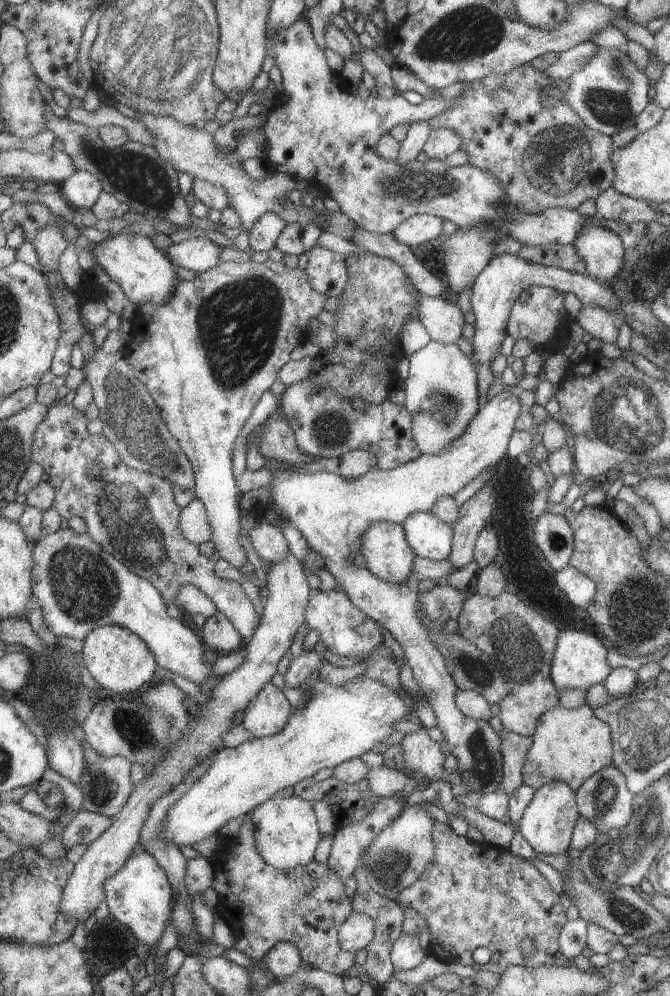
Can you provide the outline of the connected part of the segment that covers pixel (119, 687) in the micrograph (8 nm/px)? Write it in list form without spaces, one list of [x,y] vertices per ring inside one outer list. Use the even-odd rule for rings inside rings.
[[[106,625],[93,630],[84,641],[84,662],[93,679],[105,689],[119,694],[143,688],[157,670],[157,659],[150,647],[129,628]]]

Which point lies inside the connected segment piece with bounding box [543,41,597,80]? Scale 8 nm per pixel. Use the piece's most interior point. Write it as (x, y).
(567, 62)

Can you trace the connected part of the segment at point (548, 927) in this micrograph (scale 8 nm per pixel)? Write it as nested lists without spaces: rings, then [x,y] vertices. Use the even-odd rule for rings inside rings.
[[[433,821],[433,855],[421,875],[408,888],[401,890],[395,898],[395,902],[403,909],[415,910],[427,924],[430,933],[430,946],[428,953],[441,963],[458,963],[470,966],[479,971],[491,971],[501,974],[509,966],[535,967],[541,964],[557,964],[557,966],[573,966],[579,970],[593,970],[594,966],[587,958],[581,955],[565,960],[558,952],[557,936],[561,926],[567,924],[567,907],[563,906],[563,894],[551,886],[551,878],[547,874],[541,874],[521,857],[511,856],[509,852],[499,848],[487,848],[481,852],[481,844],[469,842],[463,836],[456,836],[452,830]],[[523,938],[535,940],[535,952],[531,956],[521,954],[519,942]],[[485,947],[491,958],[487,964],[477,966],[475,964],[475,950],[483,950]]]

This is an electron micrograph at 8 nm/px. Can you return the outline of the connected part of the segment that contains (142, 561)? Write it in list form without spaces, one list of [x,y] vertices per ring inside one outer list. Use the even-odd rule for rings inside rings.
[[[57,402],[50,408],[47,419],[43,420],[35,434],[32,450],[33,461],[43,466],[44,472],[50,477],[55,478],[56,476],[62,480],[61,487],[56,490],[54,508],[67,521],[73,516],[81,517],[93,540],[101,544],[119,562],[126,564],[131,572],[149,579],[161,592],[166,602],[175,600],[177,590],[183,584],[191,584],[199,588],[205,597],[213,602],[216,611],[221,612],[230,620],[235,630],[242,636],[242,640],[248,641],[253,635],[255,627],[258,626],[260,617],[254,612],[253,605],[243,593],[238,582],[215,578],[211,560],[207,556],[201,556],[197,545],[191,544],[182,535],[182,530],[179,530],[178,526],[179,508],[175,506],[174,486],[159,476],[127,466],[107,436],[103,433],[91,434],[84,429],[87,421],[83,415],[78,415],[73,411],[70,404],[65,406],[65,404]],[[93,464],[99,464],[103,468],[99,478],[89,478],[89,466],[93,466]]]

